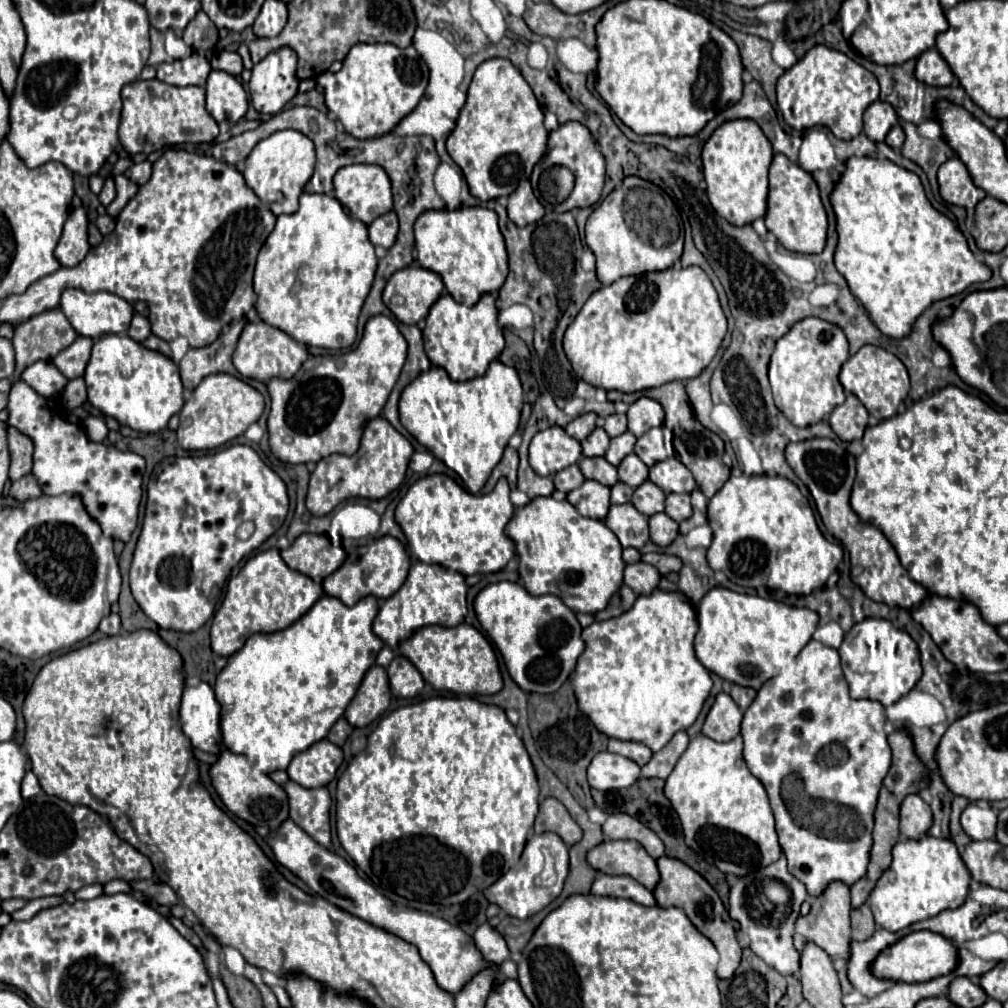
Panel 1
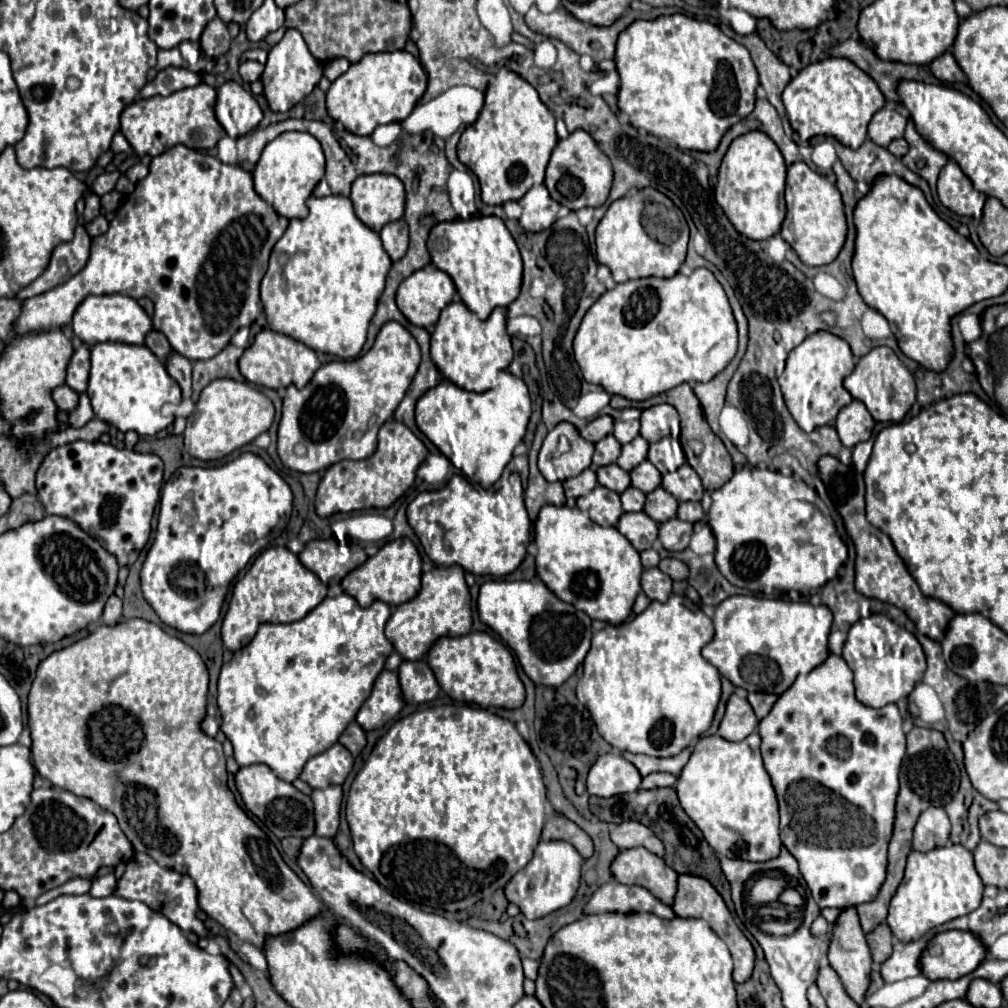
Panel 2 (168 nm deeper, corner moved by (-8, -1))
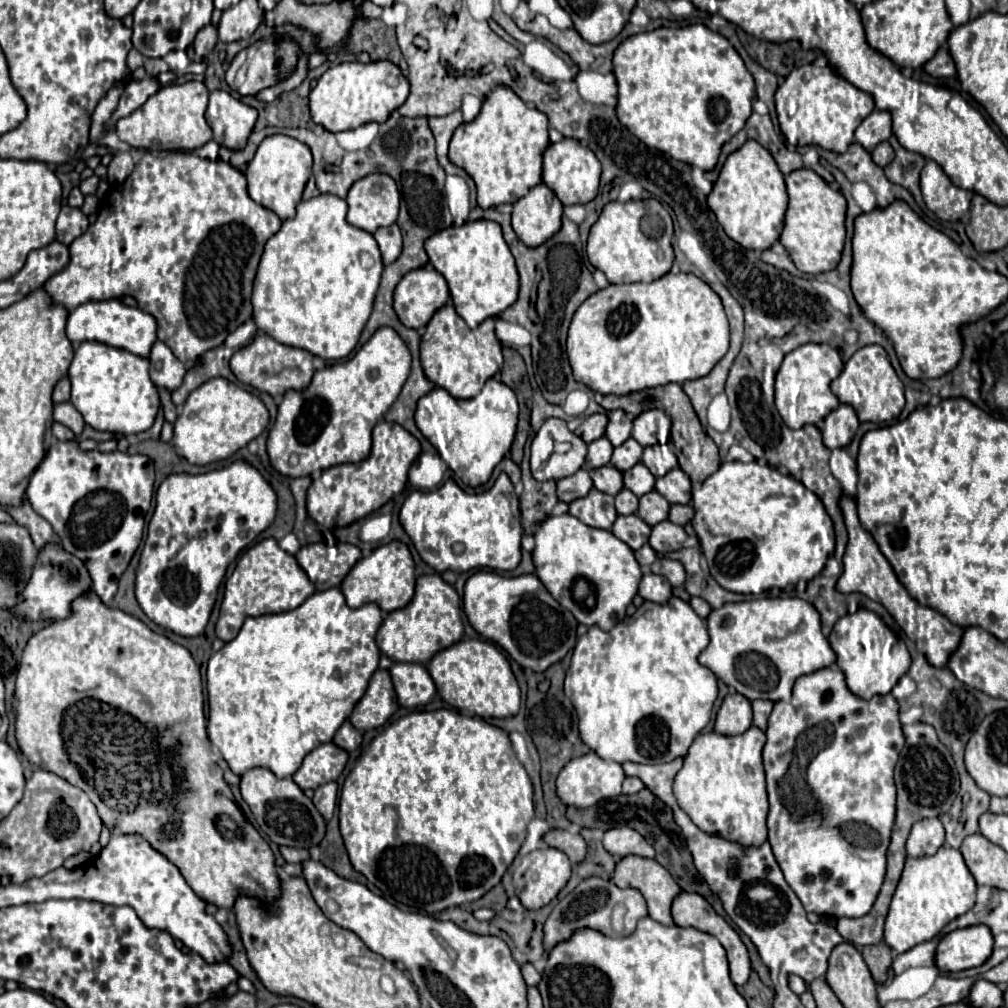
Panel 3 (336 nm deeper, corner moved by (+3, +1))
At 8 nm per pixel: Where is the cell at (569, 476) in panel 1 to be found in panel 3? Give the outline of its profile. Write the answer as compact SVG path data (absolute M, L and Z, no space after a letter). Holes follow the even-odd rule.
M581 468L579 472L575 472L573 476L567 476L563 480L557 482L557 498L561 502L573 502L577 498L583 498L589 494L589 490L593 488L591 476L585 468Z

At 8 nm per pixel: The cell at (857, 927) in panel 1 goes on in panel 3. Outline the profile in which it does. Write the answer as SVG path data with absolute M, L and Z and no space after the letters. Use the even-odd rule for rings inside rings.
M881 942L877 946L863 946L861 954L863 954L863 958L865 958L865 962L867 962L867 966L869 966L869 970L871 970L873 978L875 978L875 982L883 984L887 980L887 972L889 972L891 962L893 962L891 948L885 942Z

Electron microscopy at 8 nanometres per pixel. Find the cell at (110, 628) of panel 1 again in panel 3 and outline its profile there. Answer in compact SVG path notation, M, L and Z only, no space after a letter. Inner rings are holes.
M55 442L45 460L37 466L33 472L29 486L27 486L27 498L31 508L41 514L57 532L59 544L73 556L77 556L89 570L91 576L91 588L99 594L103 604L111 604L115 592L117 592L117 578L125 572L129 566L145 526L145 514L151 508L153 498L153 484L155 484L155 468L151 458L141 454L123 454L123 452L109 452L103 454L99 450L81 452L77 442Z

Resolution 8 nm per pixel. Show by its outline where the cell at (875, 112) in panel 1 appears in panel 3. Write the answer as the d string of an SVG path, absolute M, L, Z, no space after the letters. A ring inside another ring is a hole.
M873 110L855 130L855 140L867 150L871 152L879 142L885 142L891 138L891 114L889 112L881 112L881 110Z

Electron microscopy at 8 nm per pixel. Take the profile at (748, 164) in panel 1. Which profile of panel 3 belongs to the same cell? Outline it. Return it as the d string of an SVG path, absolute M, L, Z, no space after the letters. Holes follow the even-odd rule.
M747 140L737 152L733 152L723 170L713 184L713 192L707 198L709 208L717 216L725 234L747 250L767 250L779 242L785 210L787 210L787 190L781 170L773 162L773 156L755 140Z

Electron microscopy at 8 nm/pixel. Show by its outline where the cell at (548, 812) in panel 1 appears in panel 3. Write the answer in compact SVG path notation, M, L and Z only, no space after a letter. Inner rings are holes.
M551 830L543 836L543 842L551 848L557 848L557 850L565 852L573 864L583 862L585 854L587 854L587 844L585 844L583 836L573 834L569 830Z

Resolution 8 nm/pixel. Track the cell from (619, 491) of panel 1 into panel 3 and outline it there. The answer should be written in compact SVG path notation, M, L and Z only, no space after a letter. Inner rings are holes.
M623 488L617 496L615 496L615 508L617 508L617 514L635 514L637 512L637 508L639 508L639 498L631 492L631 490L627 490L627 488Z

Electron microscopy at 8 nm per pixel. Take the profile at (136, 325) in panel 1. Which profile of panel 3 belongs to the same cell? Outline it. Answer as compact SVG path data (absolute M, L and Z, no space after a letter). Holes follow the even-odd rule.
M155 342L149 360L151 360L151 380L157 388L173 392L181 386L187 368L179 358L173 356L173 352L163 342Z

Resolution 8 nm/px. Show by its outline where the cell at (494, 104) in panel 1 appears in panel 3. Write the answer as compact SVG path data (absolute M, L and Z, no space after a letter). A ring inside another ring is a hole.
M497 86L473 122L461 124L449 144L449 160L463 168L477 186L477 204L493 208L513 204L541 182L541 160L549 146L547 116L525 104L507 86Z

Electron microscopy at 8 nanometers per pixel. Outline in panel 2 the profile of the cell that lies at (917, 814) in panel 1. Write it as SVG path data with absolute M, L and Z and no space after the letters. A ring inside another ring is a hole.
M930 806L924 810L914 826L914 850L928 852L938 846L946 846L950 836L950 820L942 808Z

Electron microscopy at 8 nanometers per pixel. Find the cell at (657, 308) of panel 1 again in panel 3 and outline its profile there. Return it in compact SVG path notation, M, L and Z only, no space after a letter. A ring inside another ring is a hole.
M665 274L649 284L609 284L589 296L575 312L567 336L567 356L577 382L599 394L629 394L669 382L697 380L725 356L729 348L729 322L721 298L707 282L693 274Z

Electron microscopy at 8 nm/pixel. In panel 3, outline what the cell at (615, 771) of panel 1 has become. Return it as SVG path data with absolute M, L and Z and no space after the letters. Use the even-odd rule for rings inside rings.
M589 752L585 756L579 756L579 758L569 760L563 766L563 770L557 774L557 780L555 780L555 792L557 792L559 800L565 806L589 808L589 806L597 804L599 800L619 796L621 794L623 780L625 780L625 774L623 774L621 764L617 764L617 762L605 762L605 760L597 758L597 754Z

